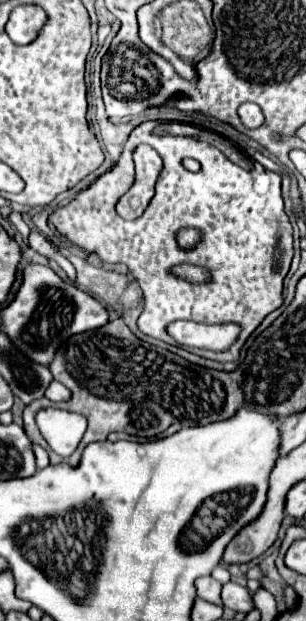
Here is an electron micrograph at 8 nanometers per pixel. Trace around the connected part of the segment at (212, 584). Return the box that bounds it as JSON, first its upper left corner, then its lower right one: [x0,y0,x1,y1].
[196,576,222,604]

